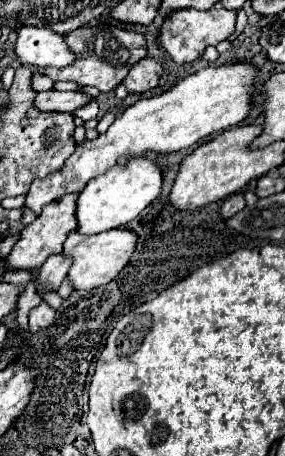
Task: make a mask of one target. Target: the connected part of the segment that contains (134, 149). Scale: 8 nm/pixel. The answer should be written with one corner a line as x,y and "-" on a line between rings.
236,60
218,68
208,66
198,70
196,74
186,76
164,94
138,100
134,106
126,108
122,114
116,116
114,124
108,128
106,134
100,134
96,140
86,140
84,144
80,144
58,172
34,180
26,196
26,206
40,214
46,204
62,198
64,194
82,192
88,180
112,168
116,164
116,158
120,156
134,158
146,152
164,154
184,150
206,136
240,124
252,108
250,96
254,94
256,74
258,68
246,60

